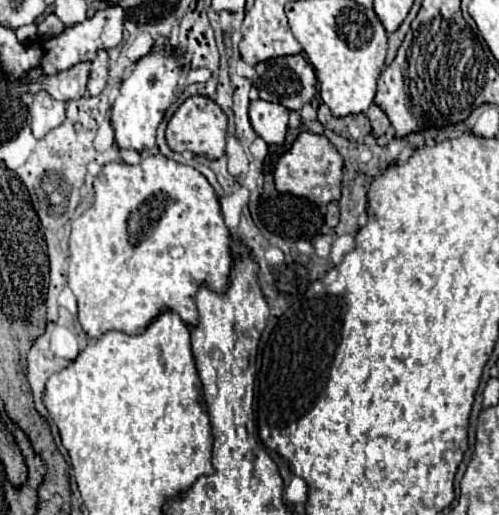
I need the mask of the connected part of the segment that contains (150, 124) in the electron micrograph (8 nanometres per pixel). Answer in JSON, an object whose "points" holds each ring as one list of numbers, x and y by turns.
{"points":[[153,46,149,54,139,58,131,74,123,80,121,92,111,108,111,124,115,130,115,144,129,150,145,150,155,146,155,132,161,124,167,108,183,94,183,90,195,82,207,82,211,78,209,68,187,68,175,50,167,52,167,46]]}

